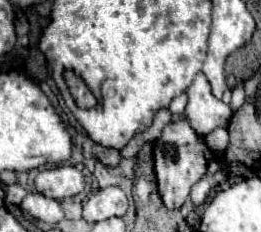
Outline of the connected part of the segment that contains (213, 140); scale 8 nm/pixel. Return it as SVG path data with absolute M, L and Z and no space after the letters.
M216 128L216 130L212 130L210 134L206 134L204 140L206 140L206 146L208 146L216 156L222 156L222 154L224 154L224 148L228 146L228 130L226 130L226 128Z

